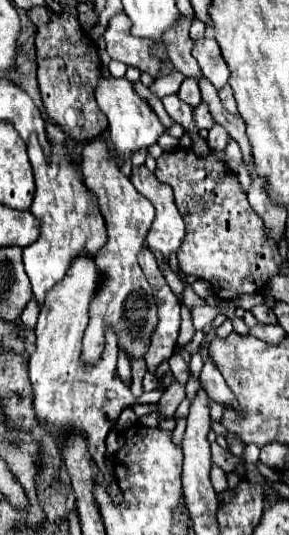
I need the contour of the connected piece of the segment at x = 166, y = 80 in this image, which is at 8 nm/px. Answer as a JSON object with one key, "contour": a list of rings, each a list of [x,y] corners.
{"contour":[[[171,70],[169,74],[159,76],[159,78],[153,82],[151,92],[157,94],[159,98],[163,98],[163,96],[167,96],[167,94],[177,94],[177,90],[179,90],[179,86],[181,86],[183,80],[185,80],[185,76],[183,76],[179,70]]]}

